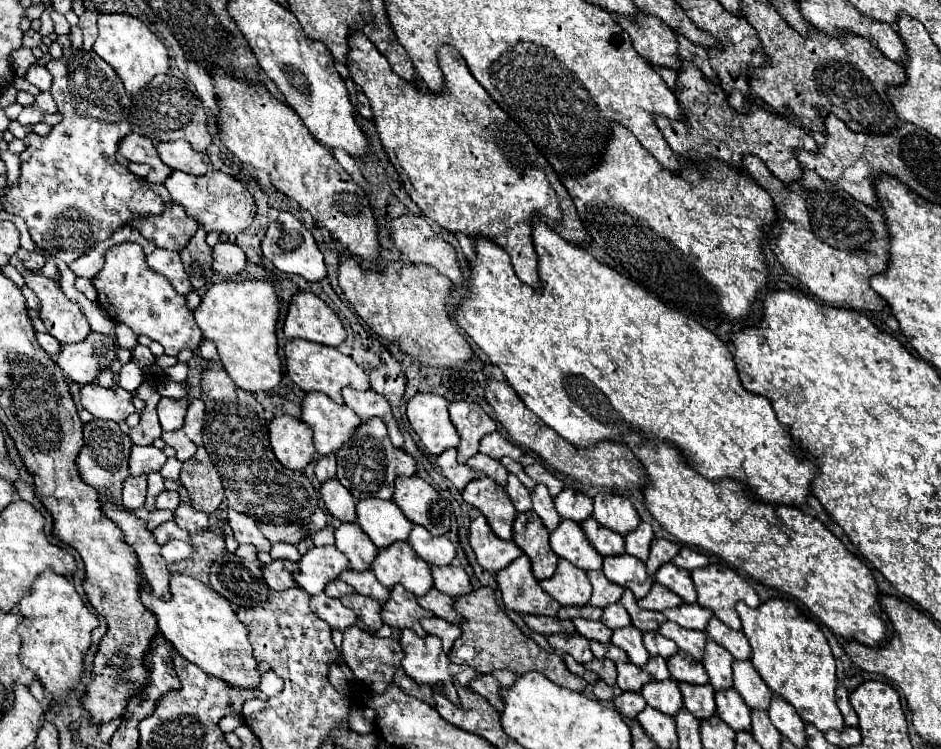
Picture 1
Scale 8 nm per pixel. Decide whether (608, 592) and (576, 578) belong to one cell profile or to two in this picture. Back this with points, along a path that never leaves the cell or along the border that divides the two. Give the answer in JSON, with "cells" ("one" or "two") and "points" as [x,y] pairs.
{"cells":"two","points":[[587,572],[588,579],[590,580],[590,583],[593,587],[592,596],[590,597],[589,604]]}

